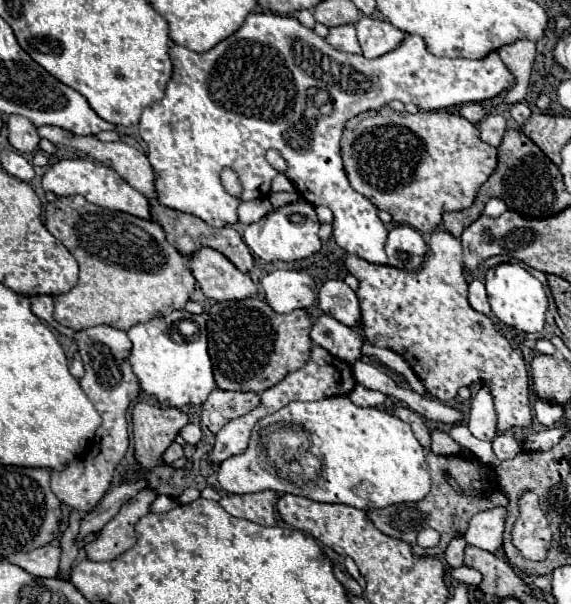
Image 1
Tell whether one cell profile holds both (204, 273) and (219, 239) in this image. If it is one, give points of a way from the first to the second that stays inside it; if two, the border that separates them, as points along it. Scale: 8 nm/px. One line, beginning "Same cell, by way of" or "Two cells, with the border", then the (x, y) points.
Two cells, with the border (188, 257), (193, 256), (201, 248), (213, 248), (213, 250), (217, 250), (225, 258), (228, 258), (241, 272), (249, 273)

